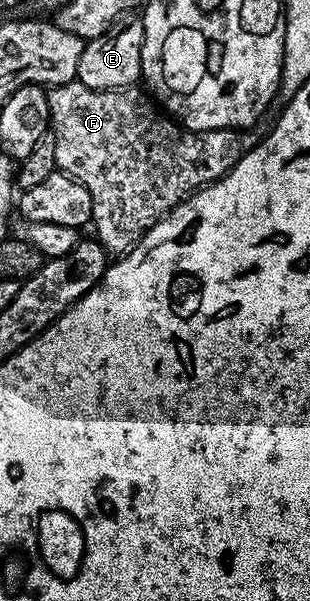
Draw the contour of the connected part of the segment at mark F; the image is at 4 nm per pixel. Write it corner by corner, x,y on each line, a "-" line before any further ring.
77,79
47,89
51,116
49,131
57,143
56,170
72,177
89,191
89,199
93,199
91,225
95,229
94,236
111,255
128,253
162,217
203,186
219,181
245,152
245,144
236,130
185,129
178,120
156,108
152,98
140,89
90,89

